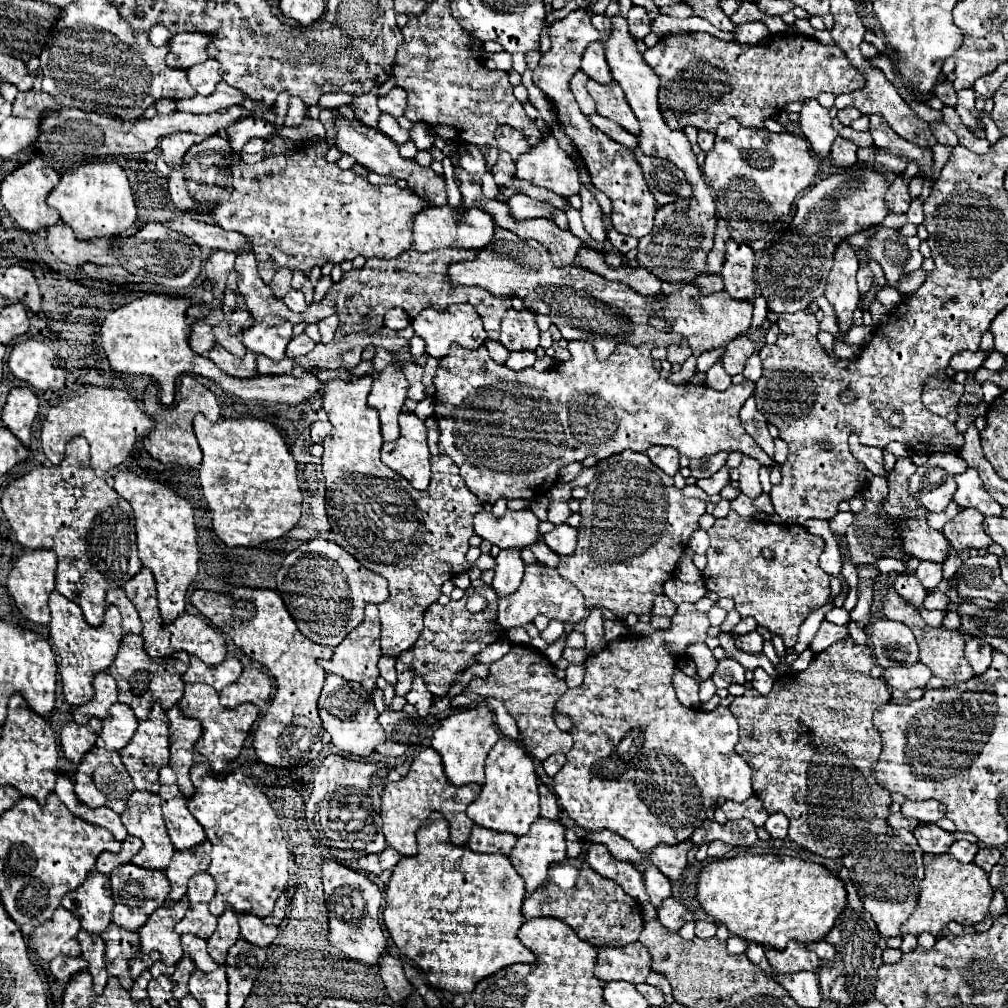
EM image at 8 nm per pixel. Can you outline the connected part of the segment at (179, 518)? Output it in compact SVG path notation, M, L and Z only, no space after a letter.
M130 471L114 475L114 489L120 497L132 503L138 537L138 557L144 567L154 573L158 589L158 607L166 623L184 613L186 591L198 573L198 543L194 507L190 501L178 497L170 487L160 481L138 477Z

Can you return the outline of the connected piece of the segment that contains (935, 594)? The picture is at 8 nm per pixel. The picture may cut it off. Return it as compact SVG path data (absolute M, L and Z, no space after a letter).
M930 591L928 597L926 597L926 603L924 603L924 609L928 609L928 611L932 611L932 609L944 611L948 607L948 603L950 603L950 599L948 599L946 593L942 593L942 591Z

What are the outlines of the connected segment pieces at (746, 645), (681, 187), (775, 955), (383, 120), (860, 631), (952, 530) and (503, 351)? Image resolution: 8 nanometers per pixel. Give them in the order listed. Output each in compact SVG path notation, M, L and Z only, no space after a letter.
M752 631L748 635L742 635L742 637L734 637L736 639L736 647L744 653L752 653L752 655L758 655L762 653L762 635L758 631Z
M636 151L636 159L644 171L648 189L658 205L674 203L674 199L680 197L690 197L690 185L684 173L674 167L674 163L660 157L648 157L640 151Z
M790 941L786 945L786 949L778 951L778 949L768 949L766 957L770 961L770 965L776 971L782 973L794 973L794 971L816 971L822 963L818 959L818 955L814 955L814 951L808 951L804 943L800 941Z
M380 113L378 129L380 129L382 133L390 135L396 143L404 143L404 141L410 137L410 135L408 135L408 131L406 131L406 129L402 129L402 127L398 125L398 121L396 121L394 117L390 117L388 113Z
M850 621L850 623L848 623L848 629L850 629L850 637L852 637L856 643L866 643L866 641L868 641L866 627L860 627L856 621Z
M967 508L944 525L942 533L956 553L968 553L970 549L982 549L992 543L992 539L982 531L982 519L980 511Z
M486 339L484 345L486 345L490 357L492 357L496 363L504 363L504 361L506 361L506 357L508 357L508 349L506 349L502 343L492 341L492 339Z

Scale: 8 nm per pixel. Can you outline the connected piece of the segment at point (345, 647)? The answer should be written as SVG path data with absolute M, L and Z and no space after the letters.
M374 603L366 605L366 617L364 621L346 635L346 639L334 649L334 655L330 661L324 663L324 669L328 673L336 673L348 681L360 683L368 693L376 689L376 679L378 679L378 657L380 657L380 619L378 619L378 607Z

